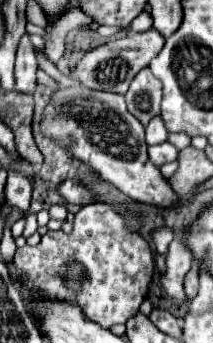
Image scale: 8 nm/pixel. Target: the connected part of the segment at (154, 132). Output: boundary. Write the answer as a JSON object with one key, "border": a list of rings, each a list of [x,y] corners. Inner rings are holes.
{"border":[[[155,118],[147,126],[147,144],[159,144],[165,140],[167,140],[167,130],[165,126],[161,126],[161,118]]]}

